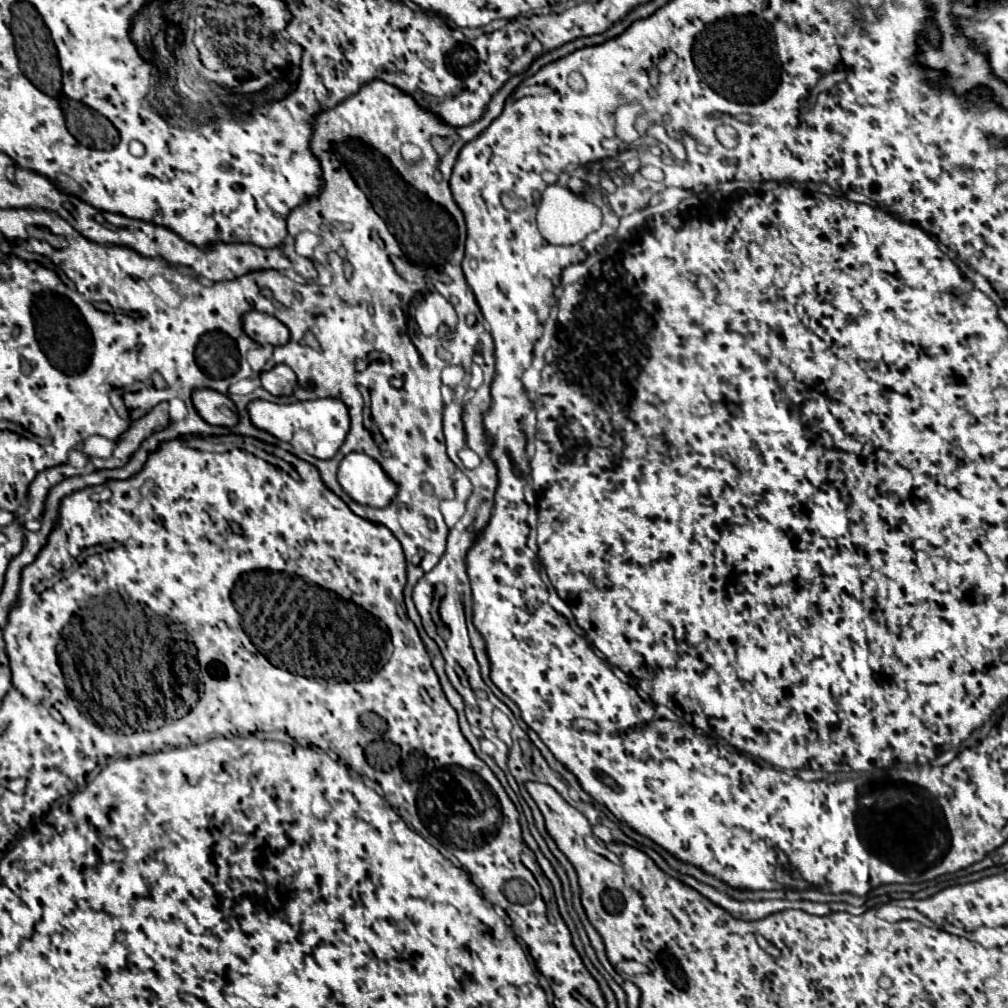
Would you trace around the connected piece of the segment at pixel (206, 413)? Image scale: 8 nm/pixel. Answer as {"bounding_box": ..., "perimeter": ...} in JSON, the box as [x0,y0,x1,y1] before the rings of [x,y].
{"bounding_box":[193,389,239,427],"perimeter":[[[197,389],[193,393],[193,405],[197,413],[211,425],[233,427],[239,421],[235,403],[229,399],[229,395],[223,395],[219,391]]]}

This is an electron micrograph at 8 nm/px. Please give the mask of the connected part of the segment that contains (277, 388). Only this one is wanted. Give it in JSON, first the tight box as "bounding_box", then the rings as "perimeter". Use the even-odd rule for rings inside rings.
{"bounding_box":[259,365,297,395],"perimeter":[[[275,365],[273,369],[261,373],[259,381],[271,395],[291,395],[297,385],[297,377],[287,365]]]}

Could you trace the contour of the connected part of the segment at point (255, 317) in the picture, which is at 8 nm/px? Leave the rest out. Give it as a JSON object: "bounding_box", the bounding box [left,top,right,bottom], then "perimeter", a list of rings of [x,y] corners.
{"bounding_box":[243,311,291,347],"perimeter":[[[249,311],[243,319],[243,327],[245,327],[245,333],[259,345],[269,343],[277,347],[277,345],[285,345],[291,337],[289,329],[279,319],[259,311]]]}

